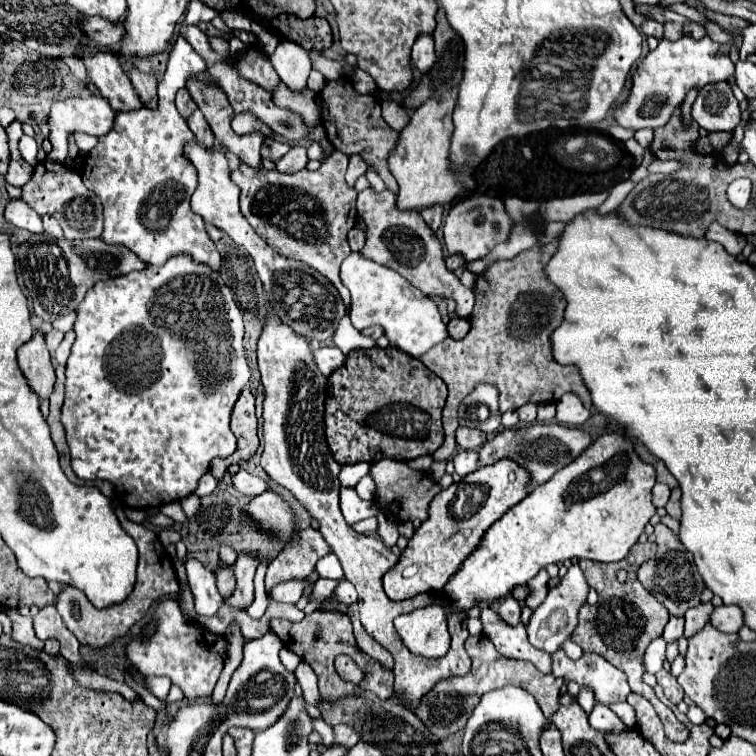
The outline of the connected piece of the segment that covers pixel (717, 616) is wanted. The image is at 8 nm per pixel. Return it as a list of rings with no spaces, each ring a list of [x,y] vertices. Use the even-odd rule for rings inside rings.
[[[719,605],[709,615],[709,623],[723,633],[737,633],[743,627],[743,611],[735,605]]]

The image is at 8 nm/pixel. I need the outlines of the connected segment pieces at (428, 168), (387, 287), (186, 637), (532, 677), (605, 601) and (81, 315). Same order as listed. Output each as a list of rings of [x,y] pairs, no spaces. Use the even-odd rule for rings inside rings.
[[[453,87],[445,91],[441,97],[427,99],[411,115],[409,125],[401,131],[401,139],[389,157],[389,169],[401,189],[397,195],[399,209],[423,209],[435,203],[445,205],[457,199],[461,191],[461,181],[457,179],[449,159],[449,147],[453,135],[451,115],[457,105],[457,93],[459,89]]]
[[[351,253],[341,265],[341,281],[351,291],[349,317],[359,331],[371,325],[381,325],[391,347],[399,347],[415,359],[449,337],[435,301],[423,295],[397,271],[369,261],[361,253]]]
[[[175,599],[163,601],[155,617],[159,619],[159,631],[151,639],[135,637],[127,647],[129,663],[145,677],[151,675],[167,675],[175,685],[179,685],[185,693],[187,701],[209,699],[213,687],[219,679],[223,663],[227,659],[227,641],[221,635],[213,635],[201,625],[187,623],[179,611],[179,603]]]
[[[485,635],[469,637],[465,641],[465,649],[467,649],[467,653],[471,657],[469,673],[463,675],[463,677],[449,677],[449,679],[439,681],[425,695],[421,705],[413,711],[413,713],[419,715],[419,719],[423,719],[423,723],[427,723],[427,727],[439,737],[439,741],[443,741],[445,737],[449,737],[449,735],[453,735],[453,733],[457,733],[457,731],[461,731],[465,727],[465,721],[473,713],[473,695],[481,697],[487,691],[501,689],[505,685],[515,685],[515,687],[521,687],[521,689],[529,691],[547,717],[555,713],[555,707],[559,705],[559,689],[563,685],[563,679],[557,679],[553,673],[541,673],[529,661],[507,659],[507,657],[499,655],[495,645]]]
[[[635,543],[629,551],[629,555],[617,563],[599,563],[599,561],[589,561],[589,559],[581,559],[579,565],[585,573],[585,579],[591,587],[597,589],[599,593],[599,603],[597,605],[589,605],[585,603],[581,609],[579,609],[579,625],[573,633],[573,641],[583,649],[583,651],[591,651],[591,653],[597,653],[601,657],[605,657],[609,663],[613,663],[615,667],[619,667],[627,679],[629,679],[629,685],[635,693],[647,697],[651,703],[655,703],[655,709],[659,711],[659,717],[663,719],[663,725],[665,725],[665,731],[667,731],[667,737],[673,739],[673,741],[683,741],[687,739],[687,729],[683,727],[683,723],[661,703],[655,699],[653,695],[653,689],[649,685],[643,683],[643,655],[645,655],[645,649],[647,645],[655,639],[655,637],[661,637],[663,635],[663,627],[667,625],[669,621],[669,611],[639,583],[637,579],[637,569],[649,561],[657,551],[657,545],[655,543]],[[619,569],[625,569],[629,575],[625,579],[625,583],[621,583],[617,579],[617,571]]]
[[[189,253],[171,255],[163,265],[147,265],[143,271],[131,271],[127,275],[97,283],[85,295],[85,299],[77,307],[75,321],[77,339],[71,349],[71,357],[67,361],[67,383],[65,383],[65,403],[61,411],[61,423],[65,427],[67,445],[71,451],[71,467],[77,477],[93,481],[107,479],[115,485],[115,493],[119,503],[133,509],[151,509],[161,507],[165,503],[181,501],[193,493],[197,481],[209,471],[209,463],[215,457],[227,457],[235,451],[235,435],[229,429],[229,417],[233,405],[239,397],[239,391],[247,387],[251,369],[243,355],[243,315],[233,299],[231,289],[223,283],[219,271],[211,269],[205,263],[197,263]]]

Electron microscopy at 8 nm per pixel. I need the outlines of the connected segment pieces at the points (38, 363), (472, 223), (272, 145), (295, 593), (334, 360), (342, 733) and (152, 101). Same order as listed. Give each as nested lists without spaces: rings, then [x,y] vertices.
[[[37,331],[23,347],[19,347],[17,359],[31,389],[37,391],[41,399],[49,397],[55,383],[55,371],[51,365],[51,355],[47,351],[43,331]]]
[[[473,195],[465,201],[457,201],[447,219],[445,219],[445,227],[443,227],[443,239],[445,239],[445,247],[447,253],[455,255],[463,255],[467,263],[485,257],[495,245],[505,243],[511,235],[515,227],[515,221],[509,217],[509,213],[505,211],[505,203],[501,197],[489,197],[489,195]]]
[[[265,139],[263,141],[263,147],[261,147],[261,155],[267,157],[267,159],[271,159],[271,161],[277,161],[289,149],[291,149],[291,145],[287,145],[287,143],[281,143],[281,141],[275,141],[275,139]]]
[[[313,571],[313,575],[311,575],[309,579],[303,579],[303,581],[287,581],[287,583],[277,585],[277,587],[271,591],[271,595],[273,595],[273,599],[277,599],[277,601],[297,603],[299,597],[303,595],[303,591],[309,587],[309,583],[313,583],[313,581],[317,581],[317,579],[319,579],[319,575],[317,575],[317,571]]]
[[[321,345],[321,347],[317,347],[317,349],[313,351],[313,359],[315,359],[319,371],[321,371],[325,377],[329,377],[331,371],[335,371],[335,367],[341,367],[341,365],[343,365],[345,355],[343,355],[341,349],[335,347],[335,345]]]
[[[351,725],[335,727],[335,745],[345,745],[351,749],[357,741],[359,741],[359,733],[355,731],[355,727],[351,727]]]
[[[133,67],[129,71],[129,77],[131,77],[135,91],[141,97],[143,105],[155,109],[157,107],[157,77],[153,73],[143,73],[137,67]]]

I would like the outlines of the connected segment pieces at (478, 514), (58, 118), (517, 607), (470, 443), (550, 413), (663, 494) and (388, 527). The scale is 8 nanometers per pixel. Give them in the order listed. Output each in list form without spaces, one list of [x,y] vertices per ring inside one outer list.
[[[511,459],[479,467],[459,483],[443,489],[431,503],[431,515],[411,537],[393,571],[383,577],[385,593],[393,601],[415,597],[423,591],[441,591],[461,563],[477,549],[485,531],[529,493],[531,473]]]
[[[83,95],[83,97],[71,97],[71,99],[55,101],[51,105],[51,111],[49,111],[49,129],[51,129],[49,141],[53,145],[53,151],[47,155],[47,159],[55,159],[55,161],[63,163],[67,157],[67,137],[71,133],[81,131],[87,135],[101,137],[107,131],[111,131],[115,115],[117,115],[117,111],[113,111],[111,105],[107,103],[107,99],[103,99],[101,95]]]
[[[505,597],[505,599],[497,605],[497,609],[499,609],[499,615],[501,615],[507,623],[511,623],[511,625],[519,623],[519,617],[521,617],[521,603],[519,603],[517,599]]]
[[[459,427],[457,429],[457,445],[463,449],[477,449],[485,443],[487,435],[479,429],[471,429],[471,427]]]
[[[541,403],[537,409],[537,421],[551,421],[555,417],[555,403]]]
[[[657,483],[653,487],[653,501],[655,501],[655,507],[665,507],[667,501],[669,501],[669,495],[671,495],[671,489],[663,483]]]
[[[381,511],[377,513],[377,519],[379,519],[377,533],[381,535],[381,539],[383,539],[383,543],[387,547],[393,547],[397,543],[397,539],[399,539],[399,533],[397,533],[399,523],[395,523],[395,519],[387,519],[387,515],[383,515]]]

